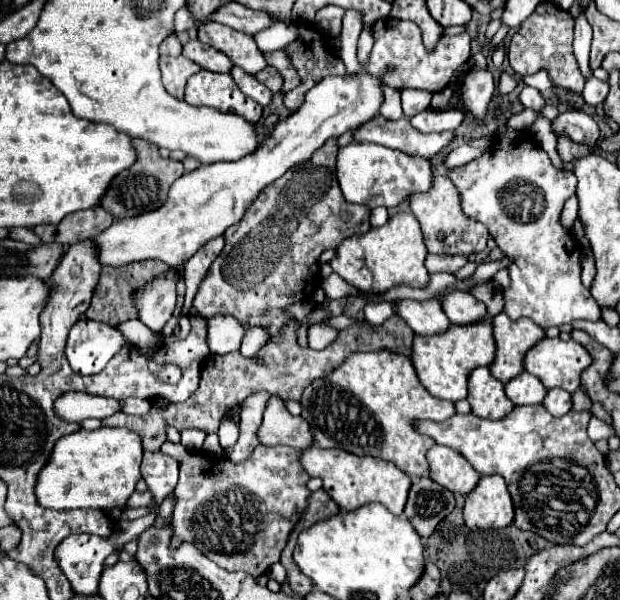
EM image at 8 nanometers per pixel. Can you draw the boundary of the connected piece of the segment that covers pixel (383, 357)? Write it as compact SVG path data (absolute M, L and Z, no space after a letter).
M388 351L352 353L328 377L306 387L300 403L304 405L302 417L310 425L318 447L342 447L360 457L372 455L392 461L412 479L430 475L426 451L434 445L434 439L418 433L414 423L446 421L456 413L454 403L426 393L410 359Z

